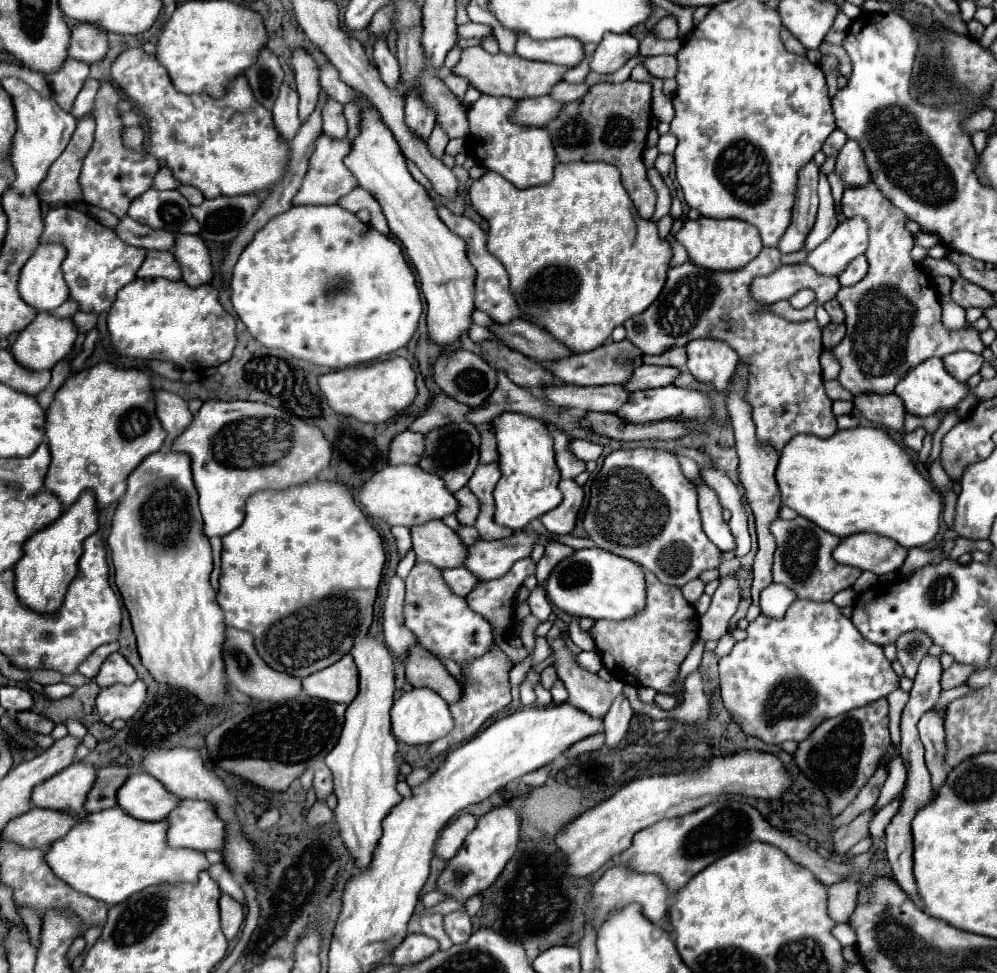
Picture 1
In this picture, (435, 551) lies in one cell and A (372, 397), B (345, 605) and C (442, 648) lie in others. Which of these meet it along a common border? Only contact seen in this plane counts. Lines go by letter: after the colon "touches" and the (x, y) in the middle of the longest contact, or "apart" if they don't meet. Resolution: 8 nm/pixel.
A: apart
B: apart
C: touches (430, 563)

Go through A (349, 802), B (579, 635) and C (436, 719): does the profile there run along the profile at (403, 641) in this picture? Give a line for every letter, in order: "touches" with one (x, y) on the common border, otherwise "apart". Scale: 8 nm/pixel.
A: touches (388, 648)
B: apart
C: apart

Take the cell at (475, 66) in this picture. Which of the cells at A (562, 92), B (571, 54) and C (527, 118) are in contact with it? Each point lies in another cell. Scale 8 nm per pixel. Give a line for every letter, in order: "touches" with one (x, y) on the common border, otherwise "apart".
A: touches (554, 85)
B: touches (541, 61)
C: touches (533, 97)

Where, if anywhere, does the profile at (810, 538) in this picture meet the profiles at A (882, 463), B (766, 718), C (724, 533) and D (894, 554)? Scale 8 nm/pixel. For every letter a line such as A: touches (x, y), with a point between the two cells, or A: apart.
A: touches (819, 526)
B: touches (814, 600)
C: apart
D: touches (843, 563)

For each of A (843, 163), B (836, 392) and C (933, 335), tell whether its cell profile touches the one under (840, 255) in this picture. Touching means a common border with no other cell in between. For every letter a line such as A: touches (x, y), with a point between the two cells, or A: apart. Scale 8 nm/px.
A: apart
B: apart
C: touches (867, 228)

